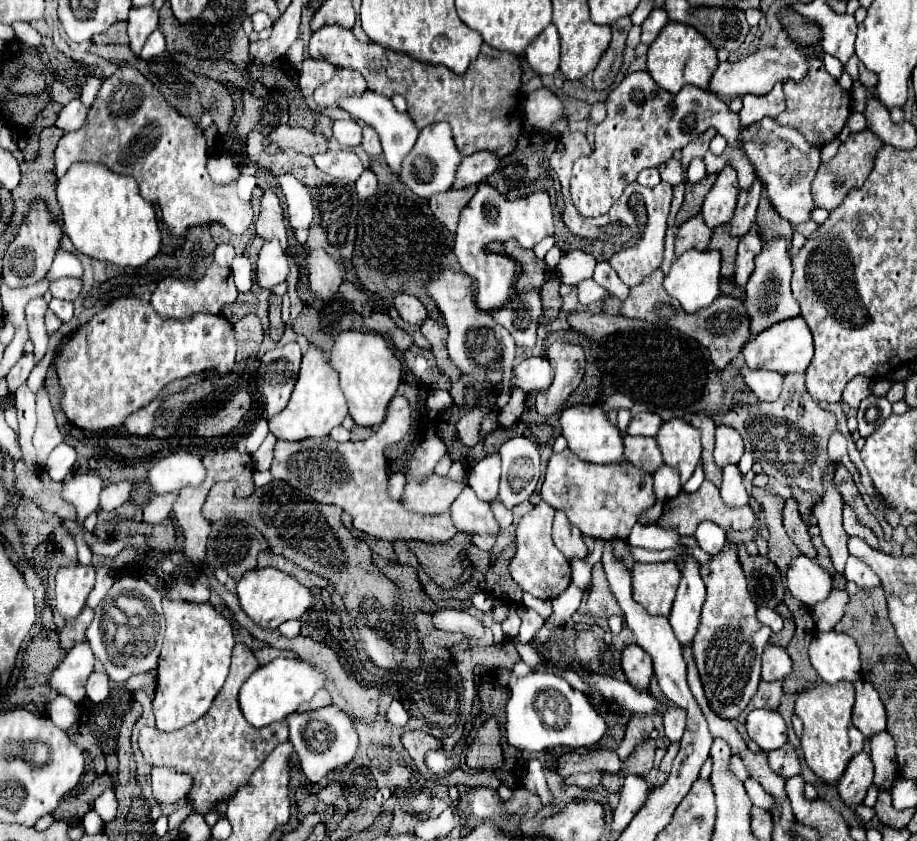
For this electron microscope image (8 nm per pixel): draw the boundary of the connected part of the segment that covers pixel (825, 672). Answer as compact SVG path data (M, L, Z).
M819 631L809 643L809 657L825 683L855 683L861 677L859 647L845 633Z

